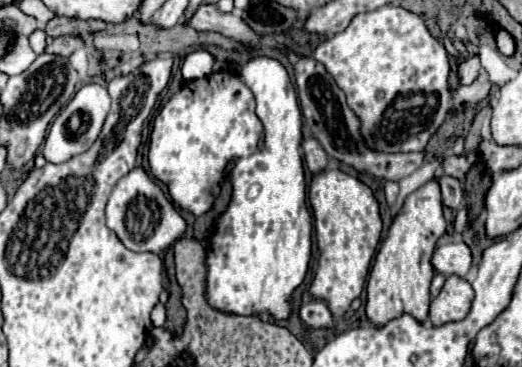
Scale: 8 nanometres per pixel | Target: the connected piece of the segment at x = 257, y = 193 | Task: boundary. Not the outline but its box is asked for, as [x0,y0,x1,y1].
[207,57,311,319]

